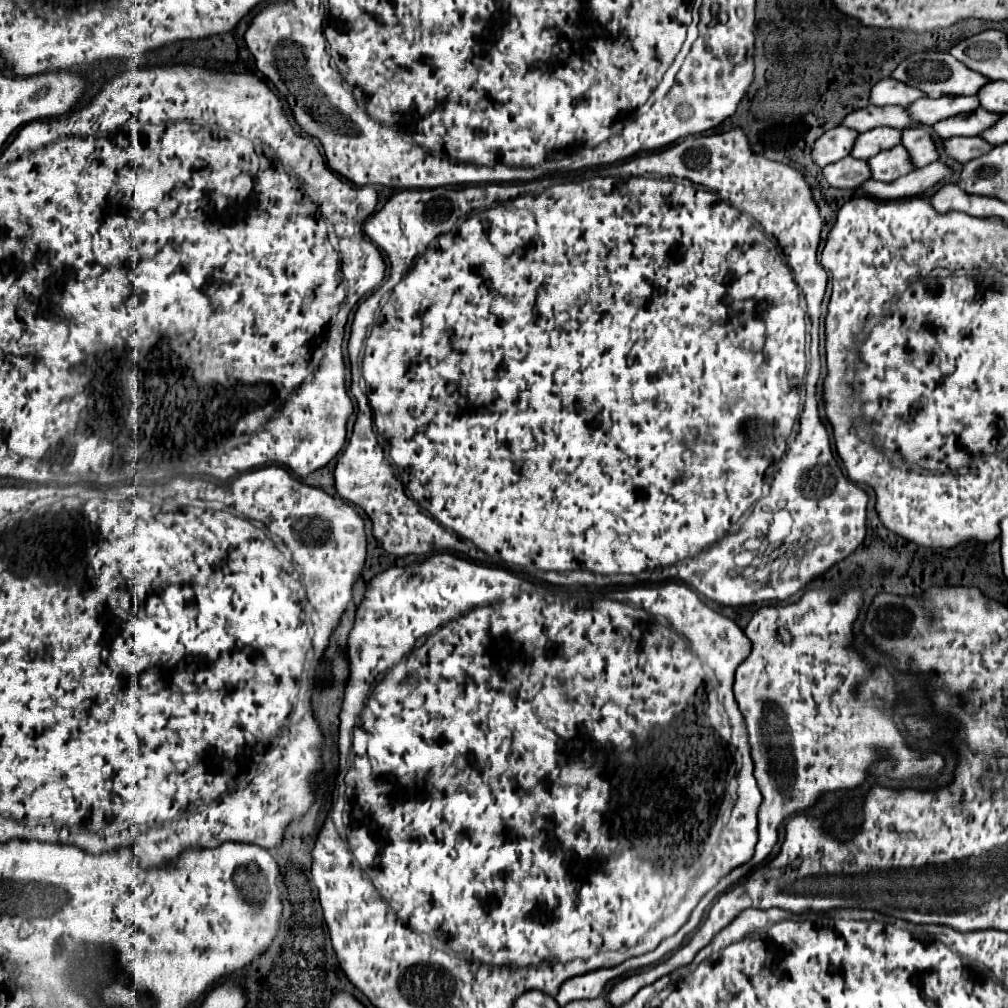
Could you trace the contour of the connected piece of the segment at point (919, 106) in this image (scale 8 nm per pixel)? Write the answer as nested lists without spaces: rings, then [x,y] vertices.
[[[958,96],[958,98],[918,98],[918,102],[912,102],[906,112],[916,124],[930,126],[938,120],[962,114],[962,112],[972,112],[978,108],[978,98],[976,96]]]

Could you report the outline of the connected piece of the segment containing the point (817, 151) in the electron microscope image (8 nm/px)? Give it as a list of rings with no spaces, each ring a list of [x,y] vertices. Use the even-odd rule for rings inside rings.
[[[836,126],[836,128],[824,132],[810,148],[812,160],[820,168],[824,168],[826,164],[842,160],[844,156],[850,154],[856,136],[858,136],[856,130],[850,130],[850,128],[844,128],[844,126]]]

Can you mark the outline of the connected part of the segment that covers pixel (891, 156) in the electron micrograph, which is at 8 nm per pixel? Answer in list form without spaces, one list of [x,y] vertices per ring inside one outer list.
[[[900,144],[872,156],[868,160],[868,166],[870,166],[872,178],[882,180],[882,182],[892,182],[892,180],[896,180],[896,178],[900,178],[912,170],[910,158],[906,156],[904,146],[900,146]]]

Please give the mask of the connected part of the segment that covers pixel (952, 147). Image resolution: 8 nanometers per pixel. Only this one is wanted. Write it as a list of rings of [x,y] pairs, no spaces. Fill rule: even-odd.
[[[974,136],[974,138],[950,138],[944,140],[944,152],[958,162],[970,162],[982,154],[986,154],[992,148],[992,144],[984,142],[982,138]]]

